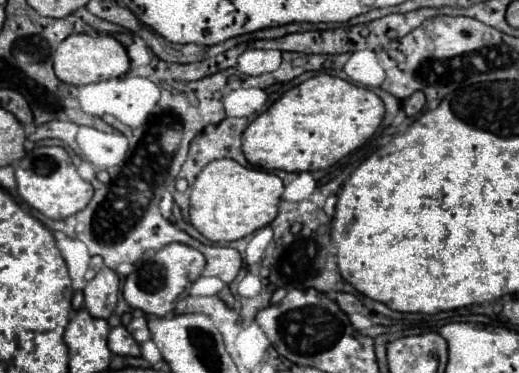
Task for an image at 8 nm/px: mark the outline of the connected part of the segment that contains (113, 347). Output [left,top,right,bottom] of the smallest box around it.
[109,326,141,356]

